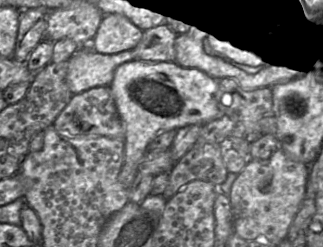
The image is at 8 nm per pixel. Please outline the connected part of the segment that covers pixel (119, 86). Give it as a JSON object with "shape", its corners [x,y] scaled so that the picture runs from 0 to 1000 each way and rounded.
{"shape":[[[418,239],[381,255],[356,279],[337,348],[387,518],[384,664],[368,733],[390,761],[409,753],[464,607],[464,579],[495,534],[579,506],[632,506],[693,466],[669,405],[678,320],[542,247]]]}

